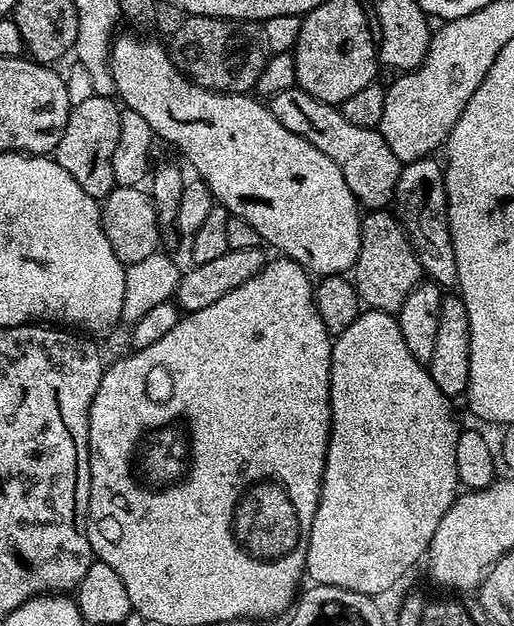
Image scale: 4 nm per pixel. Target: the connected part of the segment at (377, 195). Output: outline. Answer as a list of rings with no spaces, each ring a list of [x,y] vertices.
[[[297,86],[286,89],[286,93],[271,96],[266,106],[278,121],[282,121],[282,125],[286,125],[286,129],[290,129],[290,133],[298,133],[298,137],[310,141],[314,149],[326,153],[326,157],[342,169],[342,177],[346,177],[346,185],[350,185],[350,193],[354,193],[361,208],[384,209],[389,206],[388,202],[393,202],[402,163],[391,152],[379,130],[350,125],[333,104],[318,101]]]

